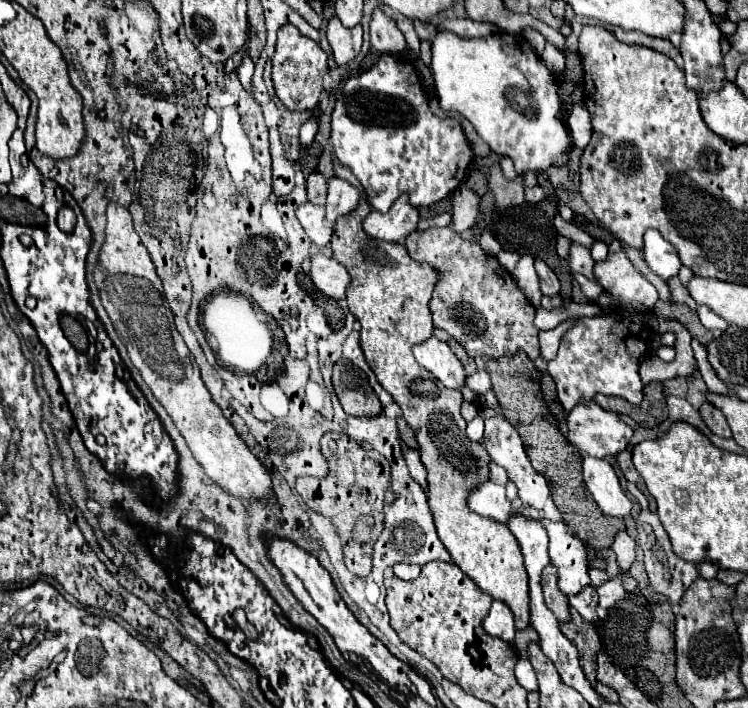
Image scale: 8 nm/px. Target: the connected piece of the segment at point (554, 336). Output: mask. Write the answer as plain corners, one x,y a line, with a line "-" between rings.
574,319
562,323
560,327
556,327
556,329
552,329
552,331
540,331
540,353
542,353
540,357
542,357
542,359
550,361
550,359
556,357
560,346
560,337
562,337
562,333
564,333
568,327
572,327
572,325
574,325

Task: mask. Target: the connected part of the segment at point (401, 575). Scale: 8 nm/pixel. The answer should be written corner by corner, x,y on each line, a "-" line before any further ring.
394,565
392,571
398,579
410,581
410,579
416,579
420,575
420,565

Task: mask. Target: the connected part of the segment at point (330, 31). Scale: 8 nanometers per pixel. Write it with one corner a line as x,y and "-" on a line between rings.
332,17
330,23
328,23
328,29
326,29
326,37
328,37
328,43
332,47
336,65
346,65
360,51
360,45
362,45
362,27
356,25
352,29
346,29
338,21
338,17

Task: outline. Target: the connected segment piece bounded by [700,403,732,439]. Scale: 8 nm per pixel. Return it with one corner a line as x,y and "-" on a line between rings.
704,403
704,405
700,407
700,415
702,415
704,423
708,425
708,429
710,429
714,435
718,435
718,437
726,437
726,439
732,437
730,427
726,425
726,419
722,417
722,413
720,413
718,409
714,409
714,405

